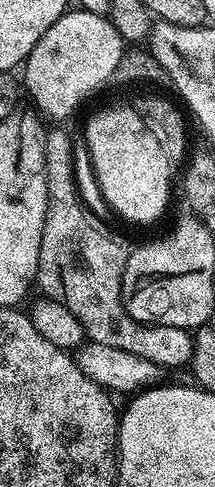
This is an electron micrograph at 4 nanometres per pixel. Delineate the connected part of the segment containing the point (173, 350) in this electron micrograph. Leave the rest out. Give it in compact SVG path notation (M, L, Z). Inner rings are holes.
M50 129L44 139L44 175L46 176L46 186L48 187L48 203L46 204L46 218L44 219L44 231L40 239L40 259L38 260L38 276L36 285L43 290L45 296L50 297L56 303L60 303L64 307L68 307L68 311L72 311L72 315L76 315L76 319L80 323L83 334L89 340L96 343L104 343L107 347L117 347L120 351L132 351L132 355L140 355L140 359L149 359L151 363L162 366L163 370L178 369L181 365L189 366L194 355L194 342L191 334L180 327L168 327L167 325L145 325L143 321L132 319L132 315L128 315L128 311L122 302L122 280L124 279L124 267L128 256L127 246L122 246L122 241L86 206L86 201L82 198L82 193L78 190L78 177L74 174L74 145L70 142L70 137L62 129Z

